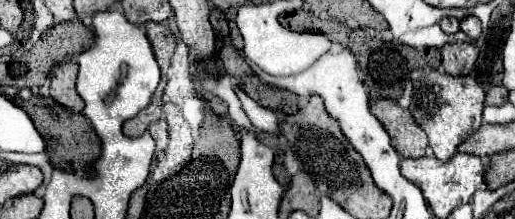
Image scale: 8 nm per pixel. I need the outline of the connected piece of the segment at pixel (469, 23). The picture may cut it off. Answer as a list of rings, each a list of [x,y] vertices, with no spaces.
[[[467,16],[461,20],[461,30],[469,36],[469,38],[477,38],[481,34],[481,22],[479,18],[473,18],[473,16]]]

